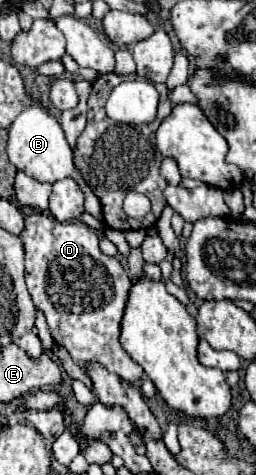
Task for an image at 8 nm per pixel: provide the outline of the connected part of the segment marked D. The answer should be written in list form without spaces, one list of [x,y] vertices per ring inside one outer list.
[[[32,210],[24,216],[24,230],[20,232],[24,250],[26,250],[26,286],[34,300],[34,306],[46,316],[50,334],[58,346],[64,346],[72,360],[86,372],[88,364],[102,364],[108,372],[114,372],[128,384],[142,380],[144,370],[122,350],[120,346],[120,320],[130,288],[130,278],[122,264],[116,258],[110,258],[100,252],[98,236],[92,228],[82,222],[58,222],[46,212]]]

